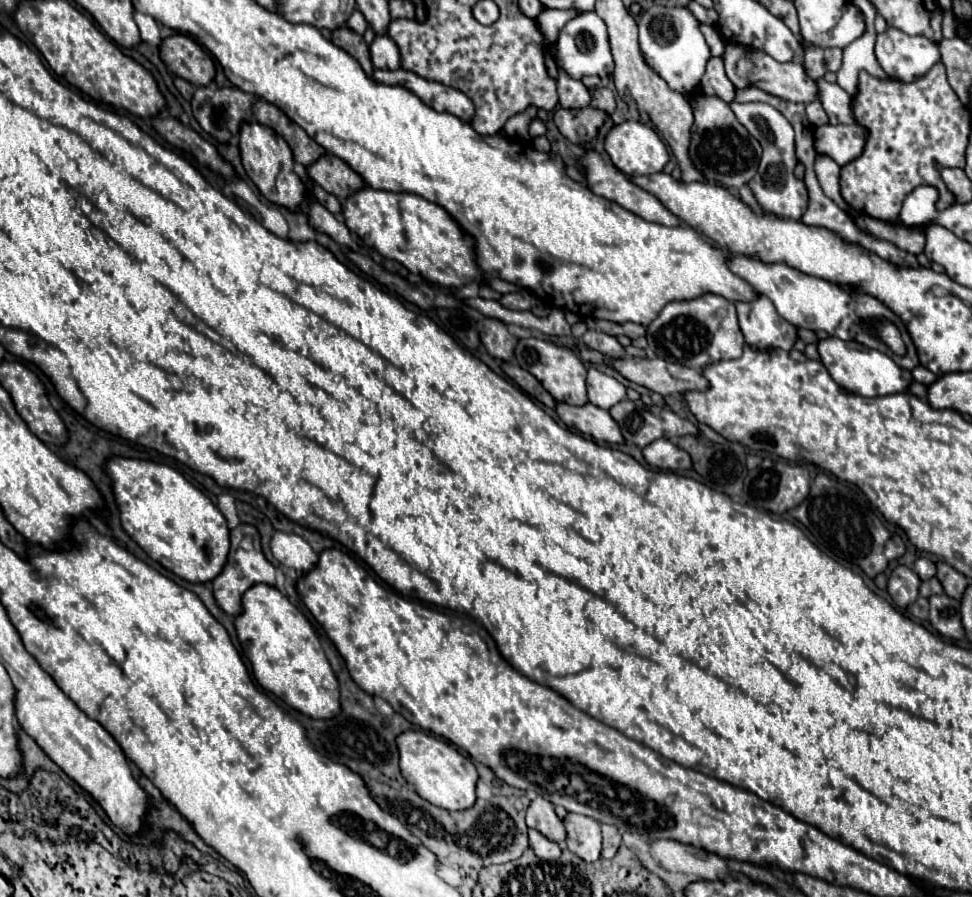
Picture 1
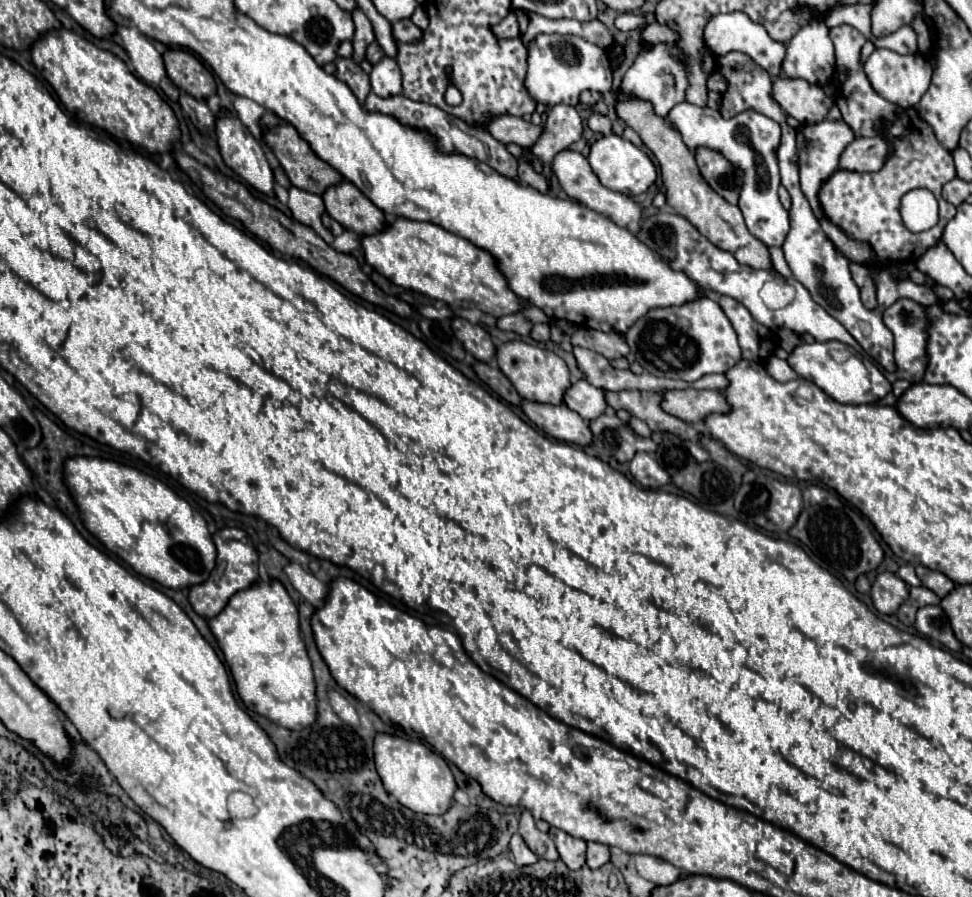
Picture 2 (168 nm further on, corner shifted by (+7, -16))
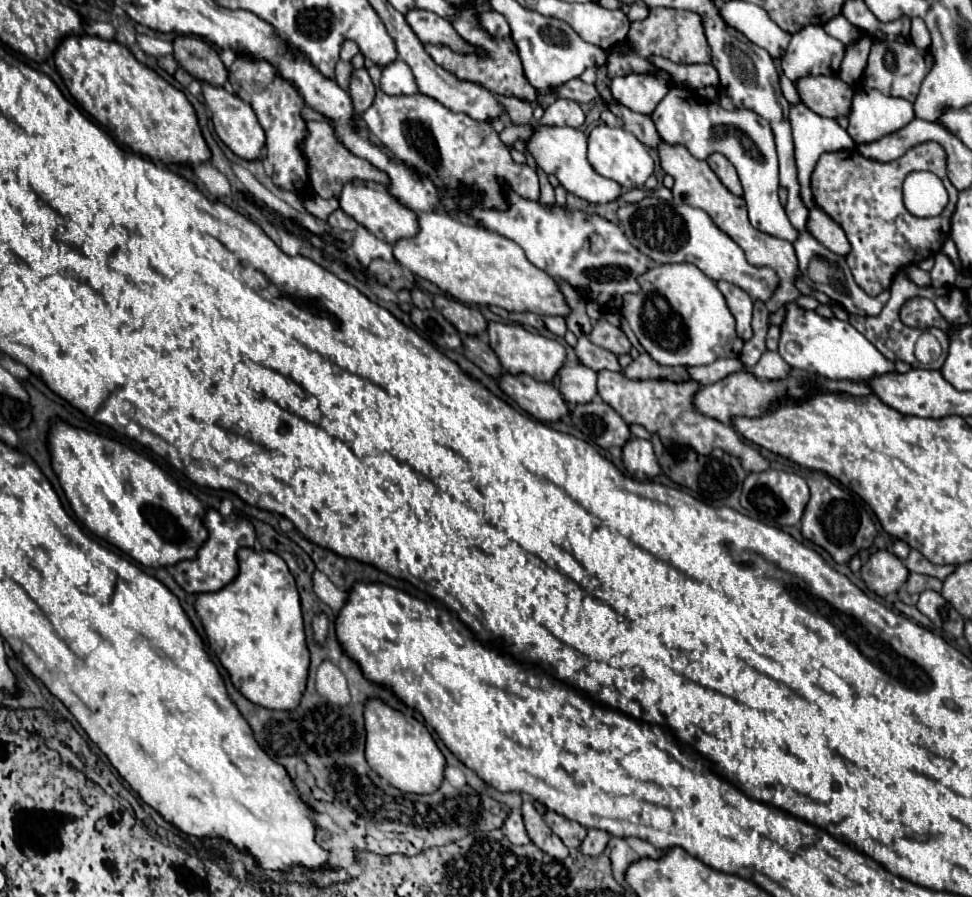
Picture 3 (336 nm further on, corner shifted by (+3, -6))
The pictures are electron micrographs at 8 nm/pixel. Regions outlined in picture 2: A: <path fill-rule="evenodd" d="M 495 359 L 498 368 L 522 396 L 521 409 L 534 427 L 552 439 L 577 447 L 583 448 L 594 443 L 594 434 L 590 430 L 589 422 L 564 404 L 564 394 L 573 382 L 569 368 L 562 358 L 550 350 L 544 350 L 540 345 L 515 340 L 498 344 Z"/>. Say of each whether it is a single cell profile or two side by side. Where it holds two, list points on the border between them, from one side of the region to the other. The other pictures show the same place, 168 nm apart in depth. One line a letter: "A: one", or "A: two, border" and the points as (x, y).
A: two, border (523, 400), (527, 399), (553, 405), (563, 404)

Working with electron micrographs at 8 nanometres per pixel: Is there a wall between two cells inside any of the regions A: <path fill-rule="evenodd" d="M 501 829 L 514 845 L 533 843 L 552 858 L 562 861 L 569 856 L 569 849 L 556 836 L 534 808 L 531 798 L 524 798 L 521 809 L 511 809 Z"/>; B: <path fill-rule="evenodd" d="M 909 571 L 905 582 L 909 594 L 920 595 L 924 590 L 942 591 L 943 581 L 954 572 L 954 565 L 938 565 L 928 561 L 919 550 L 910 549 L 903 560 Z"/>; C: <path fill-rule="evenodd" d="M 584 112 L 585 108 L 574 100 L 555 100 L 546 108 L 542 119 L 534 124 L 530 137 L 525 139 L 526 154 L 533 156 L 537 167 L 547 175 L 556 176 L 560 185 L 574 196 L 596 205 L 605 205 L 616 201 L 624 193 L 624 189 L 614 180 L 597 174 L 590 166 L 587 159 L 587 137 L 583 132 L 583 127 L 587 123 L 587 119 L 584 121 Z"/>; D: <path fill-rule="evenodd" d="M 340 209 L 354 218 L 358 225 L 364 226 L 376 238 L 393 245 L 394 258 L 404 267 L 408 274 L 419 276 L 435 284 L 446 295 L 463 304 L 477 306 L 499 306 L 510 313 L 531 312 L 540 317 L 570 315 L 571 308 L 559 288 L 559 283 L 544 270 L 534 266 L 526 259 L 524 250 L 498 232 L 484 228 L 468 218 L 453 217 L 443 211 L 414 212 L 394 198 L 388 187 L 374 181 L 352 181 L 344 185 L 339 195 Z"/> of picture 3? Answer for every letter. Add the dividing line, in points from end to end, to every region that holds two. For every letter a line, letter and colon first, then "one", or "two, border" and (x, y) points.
A: two, border (521, 809), (522, 823), (531, 842)
B: two, border (909, 573), (923, 573), (937, 577), (942, 581)
C: two, border (535, 124), (570, 125), (573, 128), (582, 128)
D: two, border (420, 213), (417, 218), (417, 233), (411, 237), (403, 237), (393, 245)

